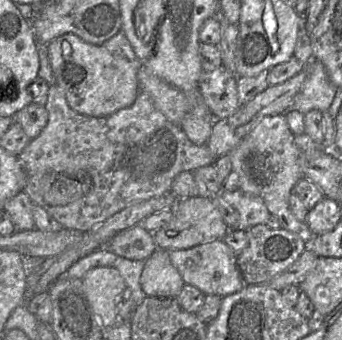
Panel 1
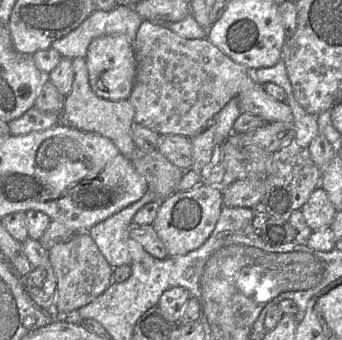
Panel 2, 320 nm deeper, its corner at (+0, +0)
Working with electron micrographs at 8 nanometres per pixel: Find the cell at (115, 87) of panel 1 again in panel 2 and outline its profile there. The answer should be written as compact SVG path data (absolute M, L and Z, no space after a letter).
M105 35L95 38L88 46L85 56L89 85L100 98L111 101L127 100L131 94L136 61L132 44L123 35Z

